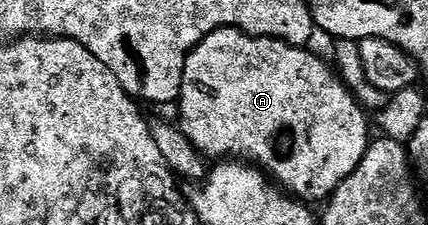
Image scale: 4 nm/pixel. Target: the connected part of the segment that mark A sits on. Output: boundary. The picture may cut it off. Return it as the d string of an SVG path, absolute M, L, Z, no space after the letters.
M215 29L210 35L206 35L193 47L188 58L184 61L184 74L180 84L180 116L178 124L180 130L194 143L194 147L205 158L220 157L216 159L239 159L244 163L251 163L259 167L269 178L274 179L279 188L287 191L291 196L305 202L327 202L332 192L348 178L362 163L362 155L368 150L370 136L368 137L368 121L361 102L357 101L355 93L340 80L339 76L324 61L319 61L312 53L307 53L307 48L298 45L287 45L285 41L275 41L269 37L251 37L248 33L242 33L238 29Z

